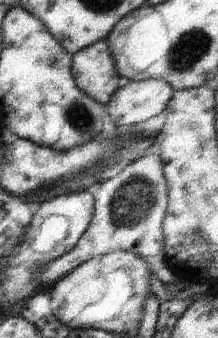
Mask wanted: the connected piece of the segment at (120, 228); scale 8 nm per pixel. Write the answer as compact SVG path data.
M148 155L133 160L86 190L93 194L95 200L94 214L89 227L71 251L40 268L40 274L36 276L40 289L57 285L64 275L71 273L73 269L86 261L117 250L133 252L145 260L150 271L164 284L173 282L191 284L189 279L182 279L171 269L164 256L162 223L168 208L168 181L160 156Z

